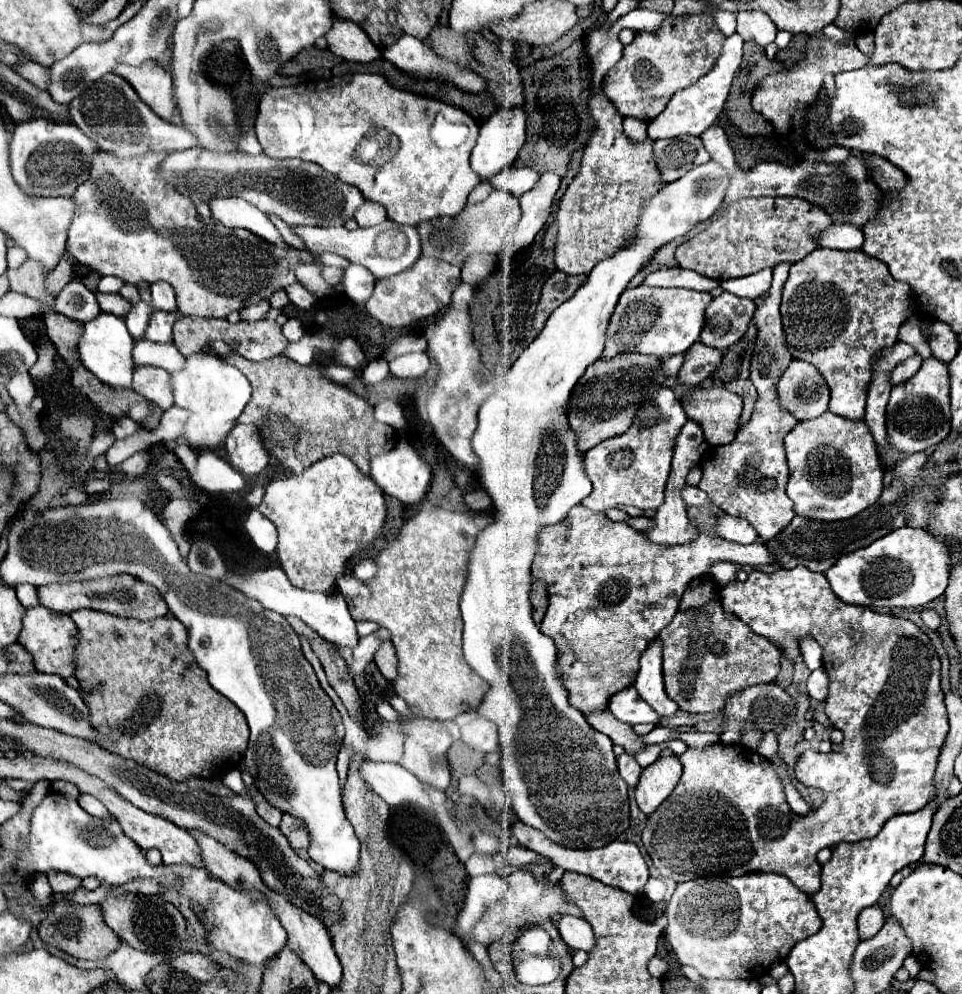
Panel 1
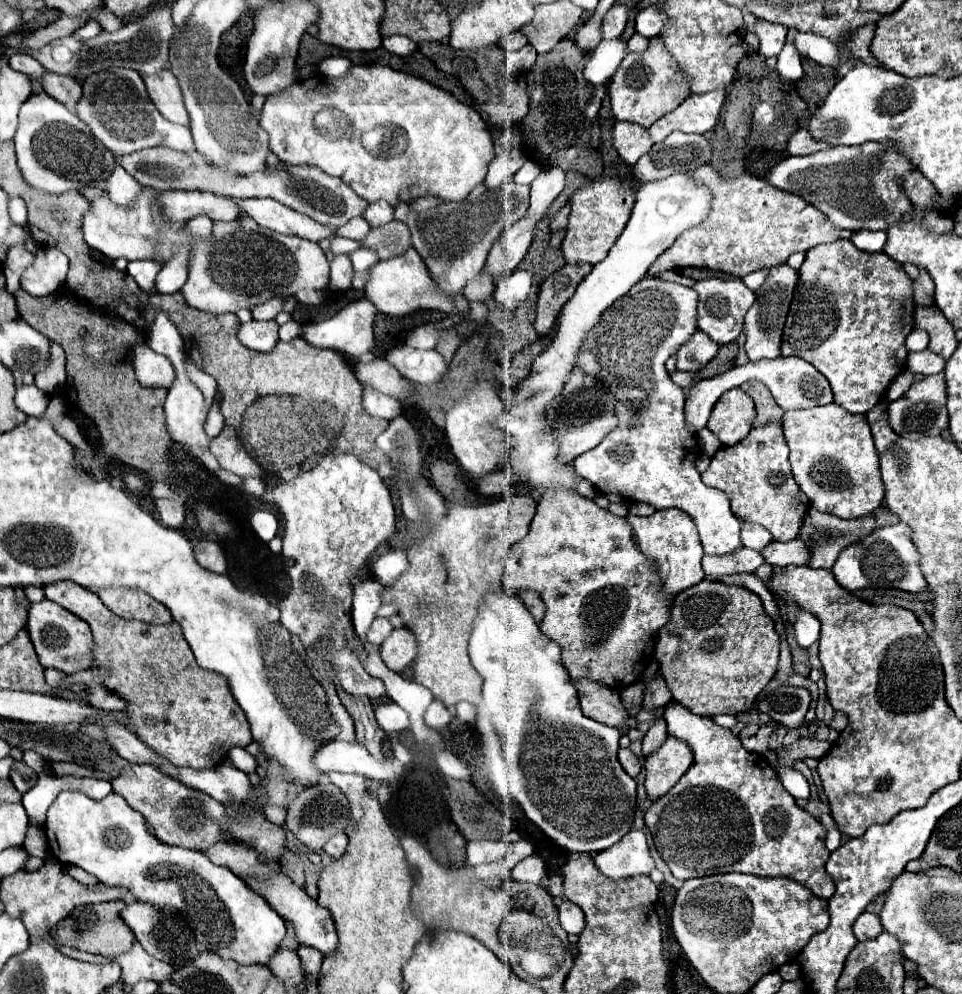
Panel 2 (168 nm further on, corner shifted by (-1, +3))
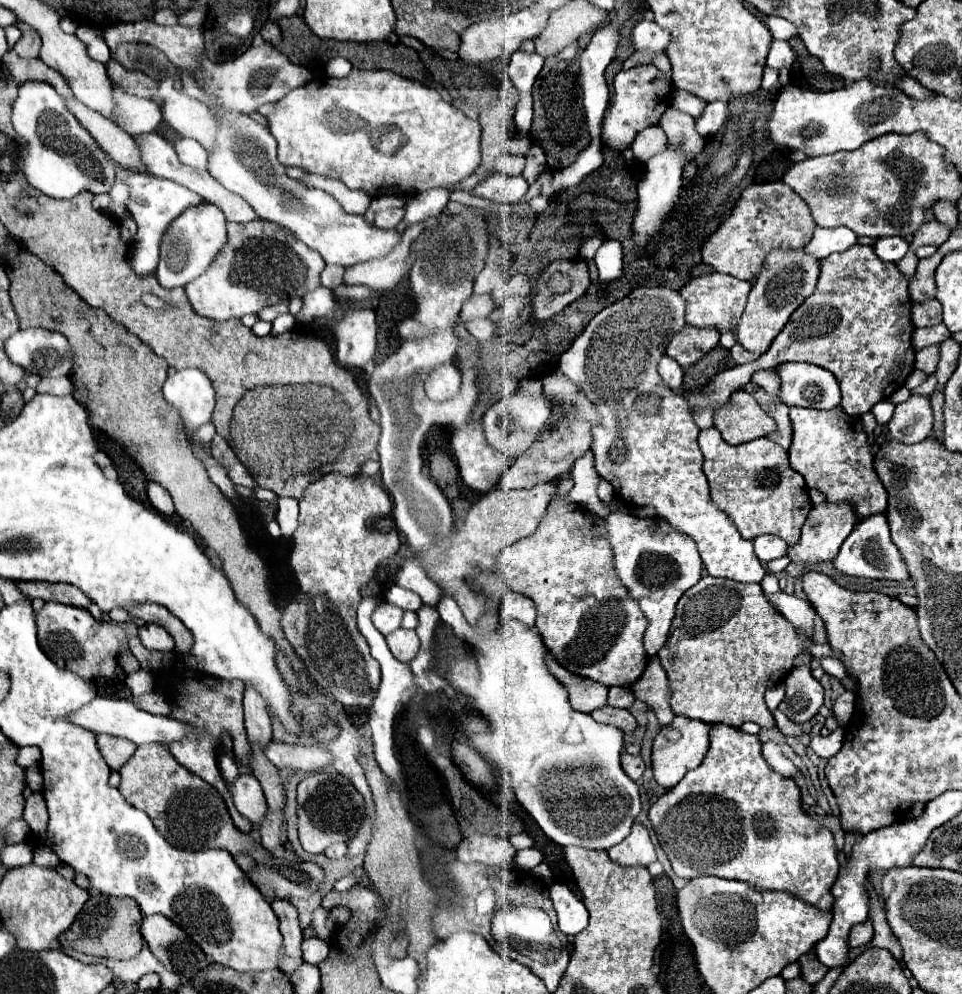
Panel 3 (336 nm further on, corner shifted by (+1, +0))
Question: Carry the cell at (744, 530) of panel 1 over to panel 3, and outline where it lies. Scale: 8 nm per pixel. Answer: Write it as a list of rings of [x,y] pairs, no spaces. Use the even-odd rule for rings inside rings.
[[[760,535],[758,539],[754,539],[754,551],[760,561],[768,563],[772,559],[784,557],[788,553],[788,545],[776,535]]]

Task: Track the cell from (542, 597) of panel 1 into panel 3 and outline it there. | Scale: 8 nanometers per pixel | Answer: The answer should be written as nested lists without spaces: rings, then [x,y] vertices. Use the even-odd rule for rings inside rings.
[[[508,593],[508,595],[504,595],[502,605],[500,605],[500,617],[504,621],[516,619],[528,627],[534,627],[534,621],[536,621],[534,601],[528,599],[526,595],[520,595],[520,593]]]

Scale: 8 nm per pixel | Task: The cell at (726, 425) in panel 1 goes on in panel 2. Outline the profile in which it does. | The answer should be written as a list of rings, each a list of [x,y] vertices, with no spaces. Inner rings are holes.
[[[732,388],[714,404],[708,430],[712,430],[724,446],[732,446],[740,442],[740,438],[744,438],[752,428],[754,412],[752,398],[740,388]]]

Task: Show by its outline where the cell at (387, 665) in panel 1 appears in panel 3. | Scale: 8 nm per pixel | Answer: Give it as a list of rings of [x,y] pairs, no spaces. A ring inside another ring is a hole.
[[[396,629],[392,631],[388,637],[388,647],[392,651],[392,655],[398,659],[398,661],[404,661],[404,663],[410,663],[418,649],[420,649],[420,639],[416,635],[416,631],[408,631],[408,629]]]

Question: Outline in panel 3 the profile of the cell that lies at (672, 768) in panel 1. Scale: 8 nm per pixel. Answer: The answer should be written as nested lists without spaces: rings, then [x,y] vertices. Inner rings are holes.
[[[676,715],[672,723],[662,727],[662,731],[654,739],[654,751],[652,751],[652,765],[654,765],[654,777],[660,787],[670,789],[674,787],[690,769],[696,769],[708,747],[710,747],[710,731],[712,725],[698,721],[698,719],[688,719],[684,715]]]

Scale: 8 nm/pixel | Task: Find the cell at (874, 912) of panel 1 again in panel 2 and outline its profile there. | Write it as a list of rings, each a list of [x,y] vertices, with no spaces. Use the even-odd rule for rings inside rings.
[[[862,912],[858,916],[858,920],[854,922],[854,936],[858,938],[858,942],[866,942],[876,938],[882,932],[882,924],[878,914],[870,914],[870,912]]]

